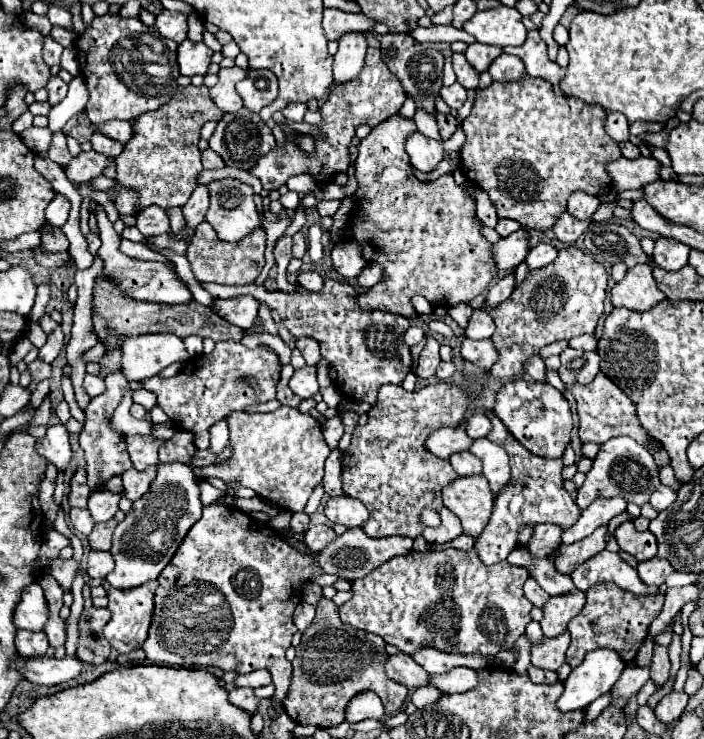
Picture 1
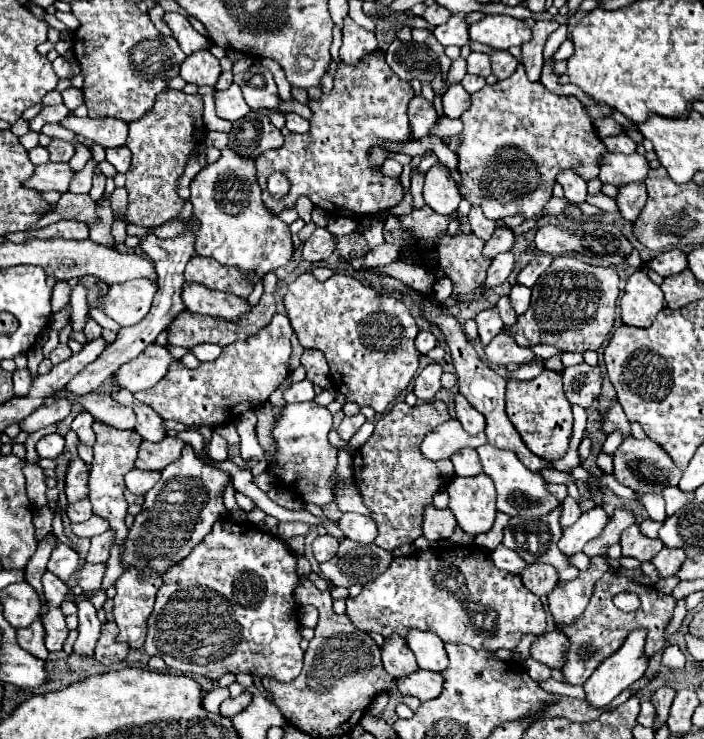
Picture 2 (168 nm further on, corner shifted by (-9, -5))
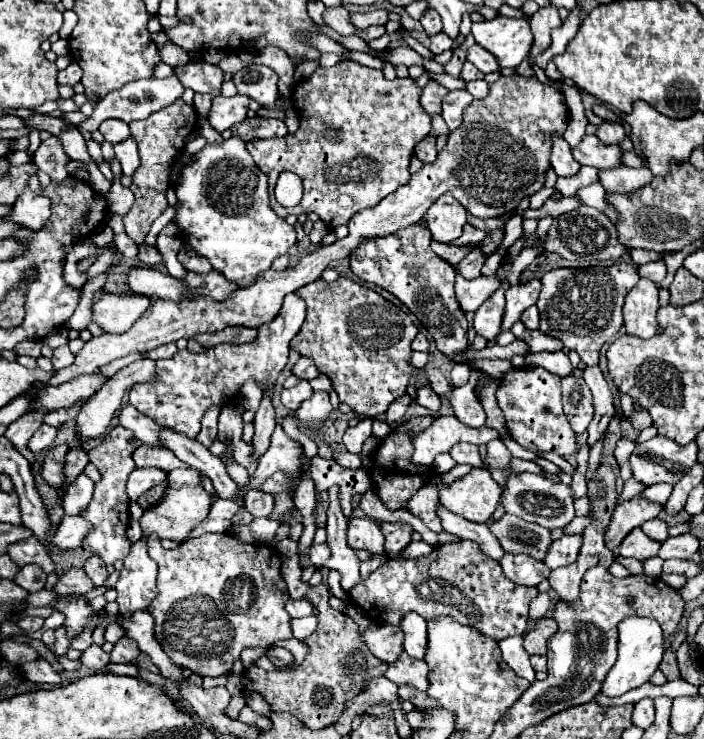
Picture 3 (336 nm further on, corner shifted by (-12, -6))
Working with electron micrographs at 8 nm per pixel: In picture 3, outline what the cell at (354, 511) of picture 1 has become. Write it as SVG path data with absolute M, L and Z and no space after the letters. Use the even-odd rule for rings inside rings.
M352 517L348 521L348 545L352 549L366 549L372 553L384 553L384 535L376 521L368 517Z

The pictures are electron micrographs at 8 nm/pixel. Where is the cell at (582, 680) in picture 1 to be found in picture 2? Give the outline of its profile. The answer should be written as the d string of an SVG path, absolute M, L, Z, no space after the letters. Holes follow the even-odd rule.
M641 628L641 630L633 630L629 632L629 636L625 638L623 646L613 654L609 656L605 662L601 662L601 666L591 674L589 682L585 682L585 692L587 692L587 702L591 702L593 706L597 708L603 708L607 706L613 698L617 698L625 688L629 688L633 682L637 682L647 666L649 666L649 656L645 654L643 646L645 646L645 636L647 636L647 630Z

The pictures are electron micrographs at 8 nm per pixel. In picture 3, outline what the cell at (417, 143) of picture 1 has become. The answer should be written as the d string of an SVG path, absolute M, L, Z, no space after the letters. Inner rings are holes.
M442 195L432 203L426 213L426 223L432 233L432 239L440 243L450 243L462 235L462 225L466 223L466 211L452 199L452 195Z

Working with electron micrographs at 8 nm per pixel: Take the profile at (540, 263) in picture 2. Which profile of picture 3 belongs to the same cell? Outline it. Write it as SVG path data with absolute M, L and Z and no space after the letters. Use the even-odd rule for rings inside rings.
M530 279L526 283L518 283L506 291L506 313L502 321L502 331L510 329L516 321L520 321L520 315L524 309L536 305L538 293L540 293L540 279Z

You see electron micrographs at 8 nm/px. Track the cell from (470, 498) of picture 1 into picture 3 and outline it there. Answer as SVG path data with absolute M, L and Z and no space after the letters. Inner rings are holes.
M472 469L452 485L442 485L440 475L434 473L430 483L438 485L440 503L448 511L472 523L488 523L502 495L502 487L492 479L488 469Z

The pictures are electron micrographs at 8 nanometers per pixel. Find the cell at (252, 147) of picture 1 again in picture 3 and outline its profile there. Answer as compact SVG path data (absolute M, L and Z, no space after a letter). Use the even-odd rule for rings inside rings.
M246 117L242 123L232 127L230 131L234 137L240 137L246 143L256 141L256 139L274 139L274 137L288 135L284 121L266 119L266 117Z

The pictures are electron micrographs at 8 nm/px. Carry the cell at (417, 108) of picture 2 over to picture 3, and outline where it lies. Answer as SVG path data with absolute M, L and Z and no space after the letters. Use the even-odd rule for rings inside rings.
M430 81L430 83L422 89L420 103L422 103L424 111L426 111L430 117L440 115L440 111L442 111L442 99L444 99L446 93L448 93L448 89L444 89L442 85L438 85L436 81Z

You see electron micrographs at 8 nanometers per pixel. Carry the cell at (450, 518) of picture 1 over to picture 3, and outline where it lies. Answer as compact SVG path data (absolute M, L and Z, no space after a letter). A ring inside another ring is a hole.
M426 485L408 501L408 511L414 513L416 517L420 517L430 531L440 533L440 531L444 531L444 527L438 517L438 505L440 505L438 487Z

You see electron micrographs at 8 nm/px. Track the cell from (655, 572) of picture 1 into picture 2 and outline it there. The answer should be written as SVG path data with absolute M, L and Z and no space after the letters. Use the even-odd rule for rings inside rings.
M663 546L663 550L651 562L657 566L661 578L669 578L669 576L675 576L675 572L683 564L683 560L685 560L685 550Z

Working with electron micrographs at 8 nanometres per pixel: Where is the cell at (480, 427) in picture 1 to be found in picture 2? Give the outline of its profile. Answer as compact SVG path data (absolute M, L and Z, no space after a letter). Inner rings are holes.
M455 394L453 396L455 402L455 416L461 422L461 426L465 428L465 432L469 434L479 434L485 430L485 418L481 412L477 412L463 394Z

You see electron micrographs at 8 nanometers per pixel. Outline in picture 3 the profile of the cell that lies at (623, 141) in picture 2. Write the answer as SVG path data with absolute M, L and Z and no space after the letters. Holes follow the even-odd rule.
M604 121L604 123L598 127L596 137L600 137L600 141L602 141L602 143L608 143L608 145L612 145L612 143L620 145L620 143L624 141L626 133L624 133L624 127L622 127L620 123L610 123L610 121Z

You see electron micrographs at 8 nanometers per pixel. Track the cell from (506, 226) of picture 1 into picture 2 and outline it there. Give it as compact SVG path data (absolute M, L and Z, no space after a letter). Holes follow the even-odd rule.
M497 228L489 238L489 242L485 242L483 256L493 260L497 254L511 250L511 246L513 246L513 232L509 228Z

